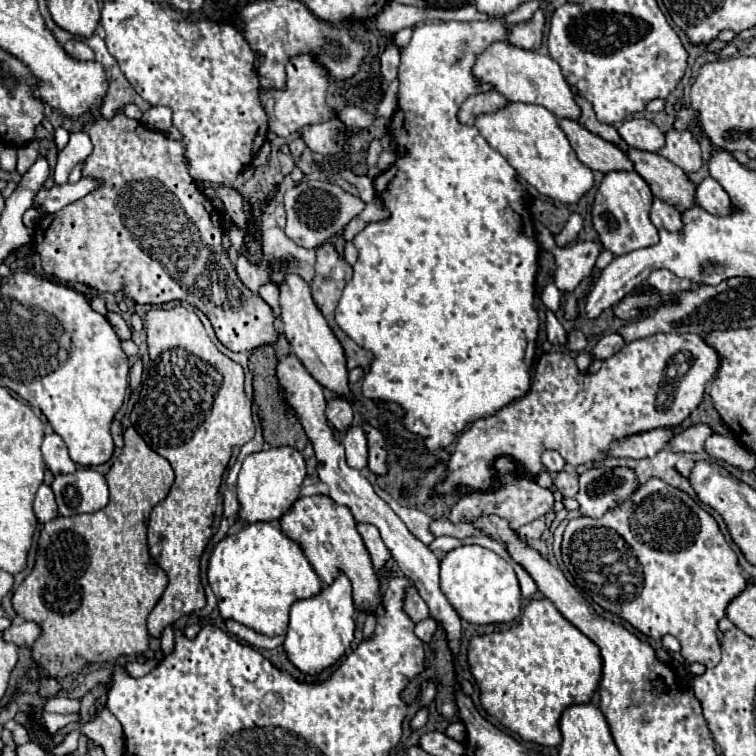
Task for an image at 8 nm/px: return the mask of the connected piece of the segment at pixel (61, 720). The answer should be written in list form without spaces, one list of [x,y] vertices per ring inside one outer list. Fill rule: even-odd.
[[[44,710],[42,711],[42,716],[44,718],[44,725],[47,727],[47,731],[49,734],[55,734],[59,729],[63,728],[69,722],[78,722],[79,715],[78,714],[53,714],[47,713]]]

